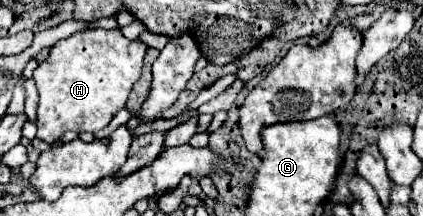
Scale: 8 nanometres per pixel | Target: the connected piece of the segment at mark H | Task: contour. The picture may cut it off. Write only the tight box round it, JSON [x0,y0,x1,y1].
[33,29,147,143]

